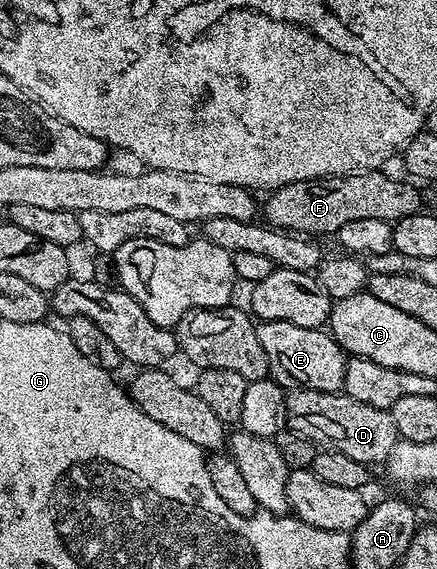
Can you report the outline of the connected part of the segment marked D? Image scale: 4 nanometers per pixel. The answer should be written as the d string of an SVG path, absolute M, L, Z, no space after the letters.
M298 387L287 393L286 428L368 467L374 466L374 461L386 462L389 451L400 440L388 410L369 407L369 403L361 403L345 392L326 393Z

